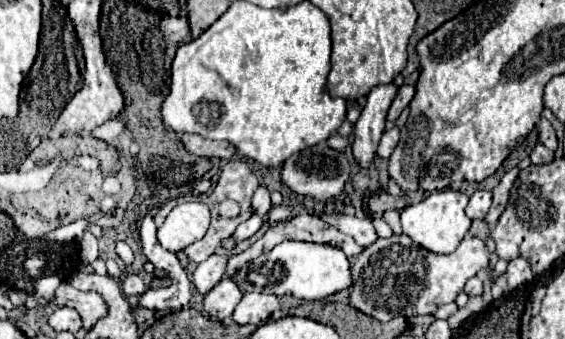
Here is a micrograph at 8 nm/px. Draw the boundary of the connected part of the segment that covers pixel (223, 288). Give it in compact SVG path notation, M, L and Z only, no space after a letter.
M230 278L218 282L206 296L204 296L204 312L214 320L230 318L236 304L242 300L242 292Z

